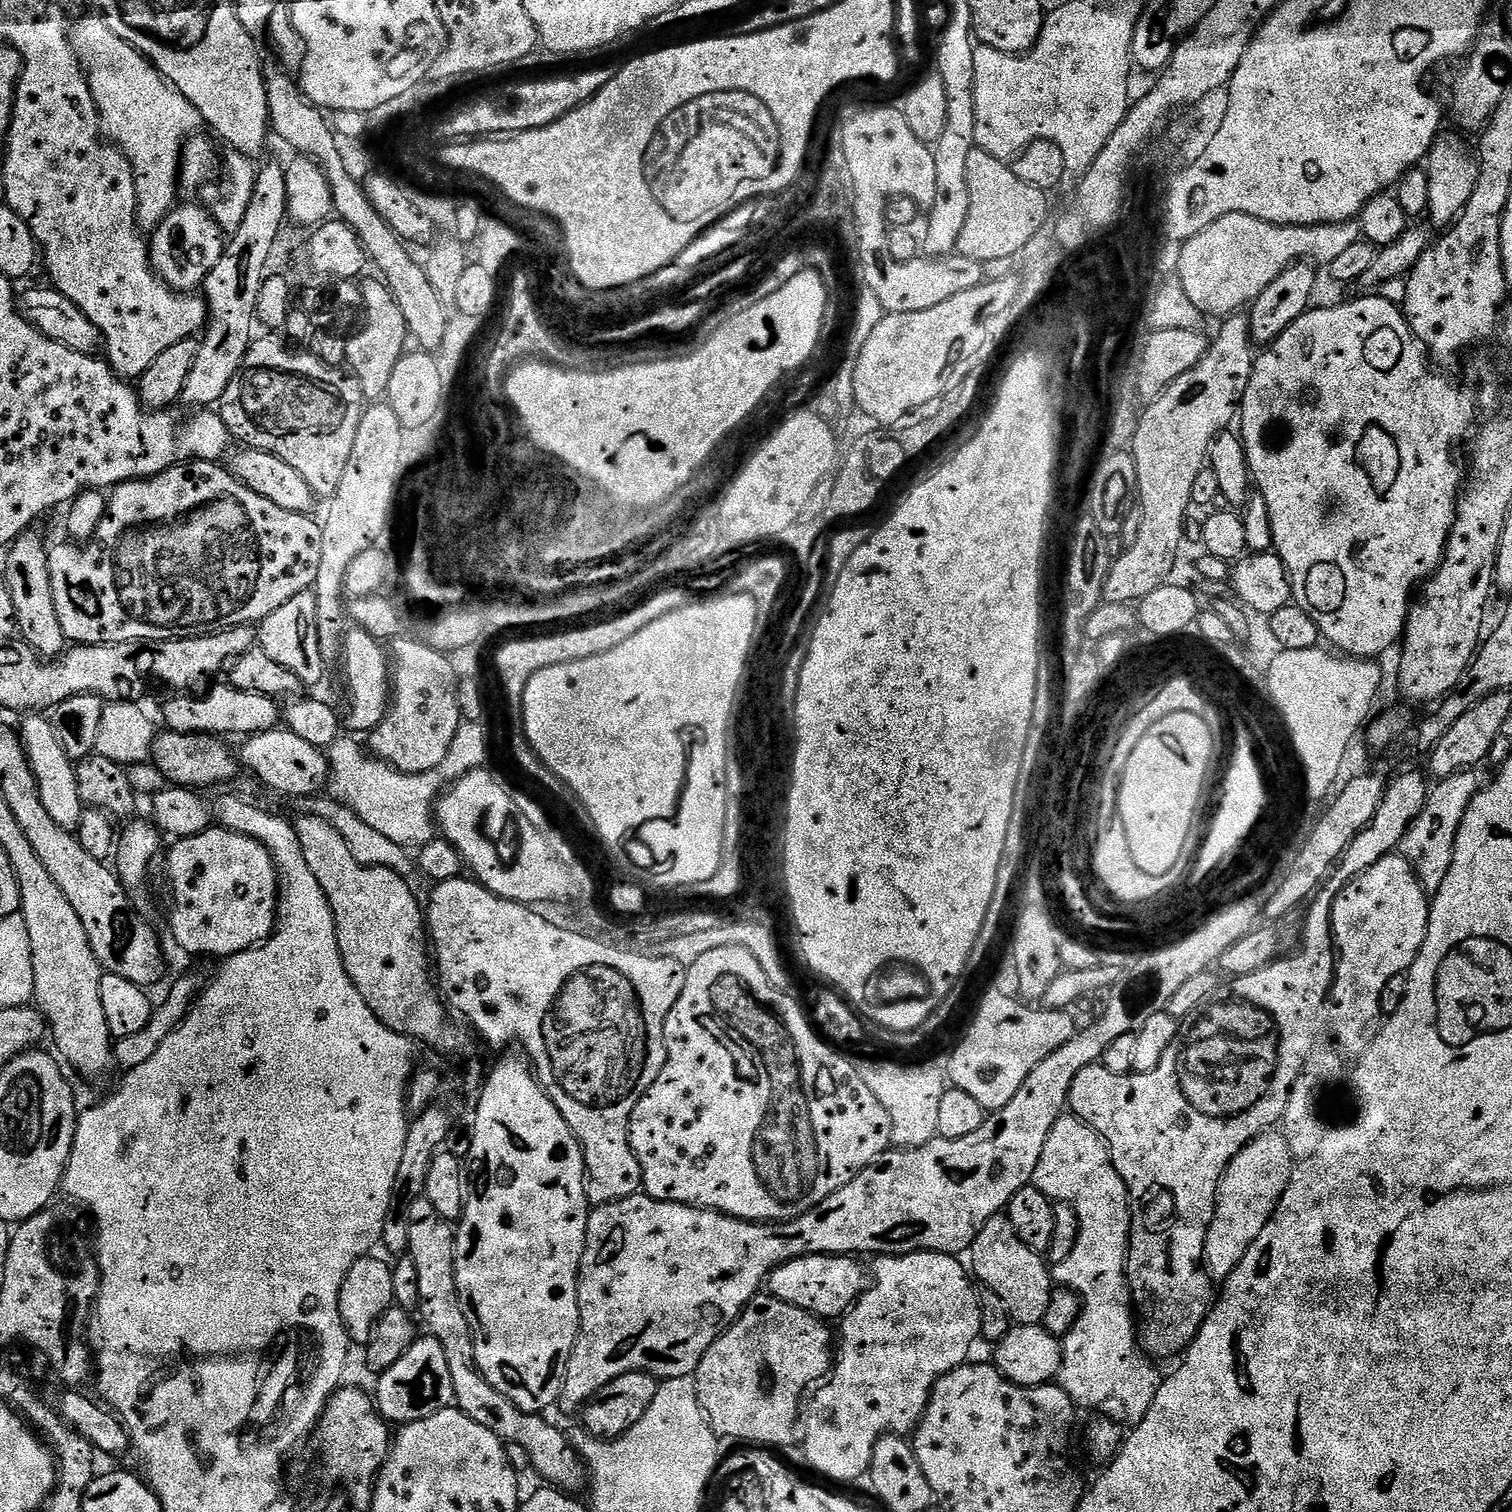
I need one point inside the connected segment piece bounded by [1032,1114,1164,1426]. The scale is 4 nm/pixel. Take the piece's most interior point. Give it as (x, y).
(1102, 1360)

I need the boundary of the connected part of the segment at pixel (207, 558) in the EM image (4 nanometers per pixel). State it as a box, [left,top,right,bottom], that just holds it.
[48,460,322,644]

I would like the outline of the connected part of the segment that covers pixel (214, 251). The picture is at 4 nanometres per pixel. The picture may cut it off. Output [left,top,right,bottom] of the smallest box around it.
[150,204,226,294]

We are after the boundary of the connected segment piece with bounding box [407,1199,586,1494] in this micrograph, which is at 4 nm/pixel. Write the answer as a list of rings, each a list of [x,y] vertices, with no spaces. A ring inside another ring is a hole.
[[[426,1199],[414,1202],[410,1206],[410,1246],[407,1255],[418,1266],[418,1316],[426,1327],[427,1335],[438,1338],[442,1342],[442,1350],[446,1353],[446,1367],[450,1370],[450,1378],[454,1381],[455,1407],[465,1412],[478,1426],[486,1426],[505,1445],[522,1446],[532,1463],[531,1471],[541,1476],[557,1490],[576,1494],[586,1484],[586,1465],[572,1447],[569,1437],[564,1436],[552,1424],[544,1421],[543,1415],[535,1412],[523,1412],[506,1394],[498,1394],[490,1382],[476,1368],[474,1358],[474,1334],[470,1330],[470,1322],[466,1322],[466,1314],[462,1314],[460,1295],[456,1289],[456,1234],[453,1225],[430,1206]]]

